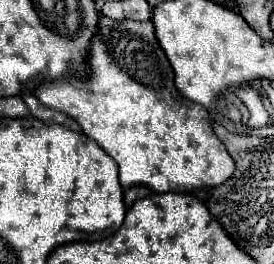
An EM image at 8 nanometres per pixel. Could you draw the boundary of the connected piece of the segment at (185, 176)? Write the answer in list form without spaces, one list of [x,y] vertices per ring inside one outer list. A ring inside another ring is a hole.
[[[101,16],[99,34],[91,42],[89,66],[91,76],[87,80],[67,76],[37,88],[35,96],[45,106],[65,112],[79,122],[83,132],[117,162],[119,182],[123,188],[145,184],[155,192],[189,192],[199,188],[215,188],[233,176],[235,160],[229,156],[223,142],[215,136],[209,112],[203,106],[189,100],[181,101],[181,94],[173,86],[171,72],[167,70],[171,64],[153,34],[151,22],[117,22]]]

